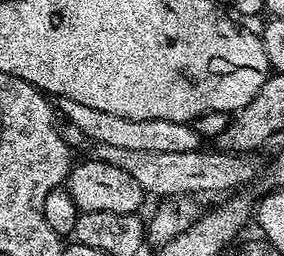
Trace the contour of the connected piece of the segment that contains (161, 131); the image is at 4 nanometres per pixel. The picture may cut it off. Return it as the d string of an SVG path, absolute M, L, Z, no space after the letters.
M59 97L54 103L57 114L67 121L83 135L90 139L89 142L110 147L119 147L123 150L130 151L164 151L164 152L179 152L179 151L196 151L201 148L202 138L197 135L195 126L188 123L172 121L172 120L130 120L125 117L112 115L109 112L98 111L97 108L88 107L86 104L78 103L77 100L68 97Z

